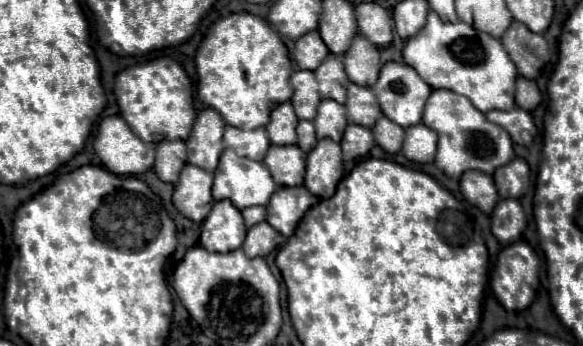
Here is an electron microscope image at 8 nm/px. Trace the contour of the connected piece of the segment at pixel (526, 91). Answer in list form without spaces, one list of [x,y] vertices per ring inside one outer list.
[[[523,76],[517,78],[517,92],[515,92],[515,102],[523,110],[535,110],[541,102],[541,92],[533,80],[527,80]]]

